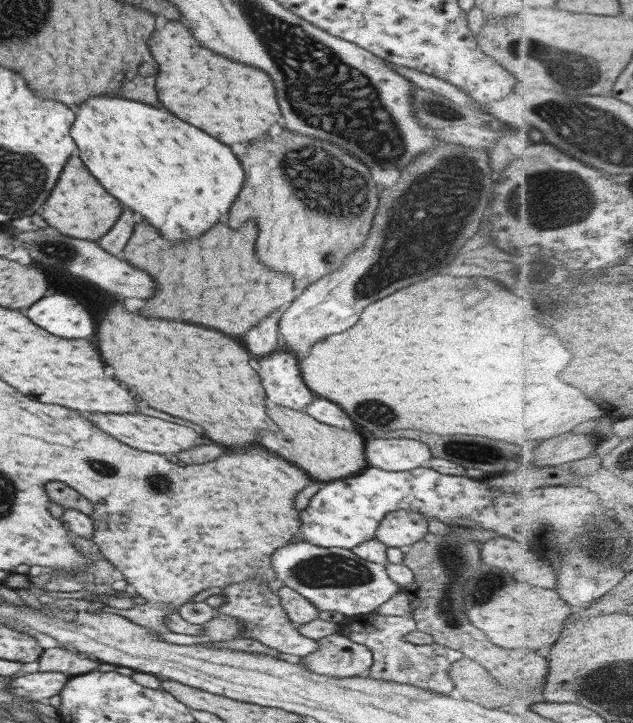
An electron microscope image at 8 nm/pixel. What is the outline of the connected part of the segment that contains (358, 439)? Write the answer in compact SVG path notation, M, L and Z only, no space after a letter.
M277 404L267 405L268 416L278 425L278 432L261 430L259 444L276 456L301 468L315 481L332 482L360 473L366 466L365 438L356 430L348 432L330 424L317 421L304 411L292 410Z

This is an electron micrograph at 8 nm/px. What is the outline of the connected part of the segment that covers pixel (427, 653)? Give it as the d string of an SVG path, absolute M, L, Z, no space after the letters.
M372 612L359 614L354 618L347 617L345 622L346 624L339 630L340 634L348 637L352 642L366 646L372 652L373 663L369 668L370 678L411 684L442 694L455 694L455 683L452 682L450 668L452 662L459 661L463 654L435 642L418 645L404 640L404 636L417 630L413 617L391 617Z

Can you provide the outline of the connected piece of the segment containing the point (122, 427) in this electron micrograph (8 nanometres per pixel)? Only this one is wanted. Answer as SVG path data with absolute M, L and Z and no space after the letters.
M93 412L84 414L88 420L91 420L100 430L110 434L135 448L136 450L146 451L154 454L164 454L170 457L170 454L176 455L180 451L186 450L186 448L192 448L192 446L198 446L198 444L210 444L208 438L196 434L192 428L188 426L180 426L180 424L172 424L172 422L166 422L166 420L150 417L143 413L99 413Z

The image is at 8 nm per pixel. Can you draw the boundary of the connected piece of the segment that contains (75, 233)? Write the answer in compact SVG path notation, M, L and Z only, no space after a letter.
M72 156L68 164L64 166L64 172L52 190L50 198L42 206L42 218L56 228L60 234L80 238L80 240L98 240L102 238L118 220L122 214L120 202L112 198L98 182L96 178L86 170L82 160L78 156Z

